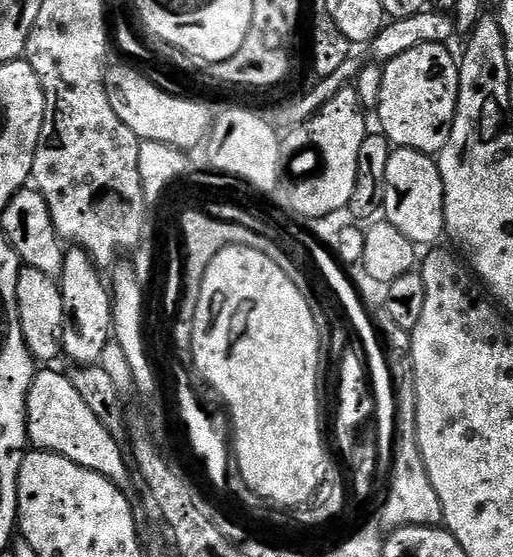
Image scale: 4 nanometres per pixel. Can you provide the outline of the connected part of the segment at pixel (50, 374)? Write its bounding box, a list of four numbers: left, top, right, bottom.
[27,367,138,498]

